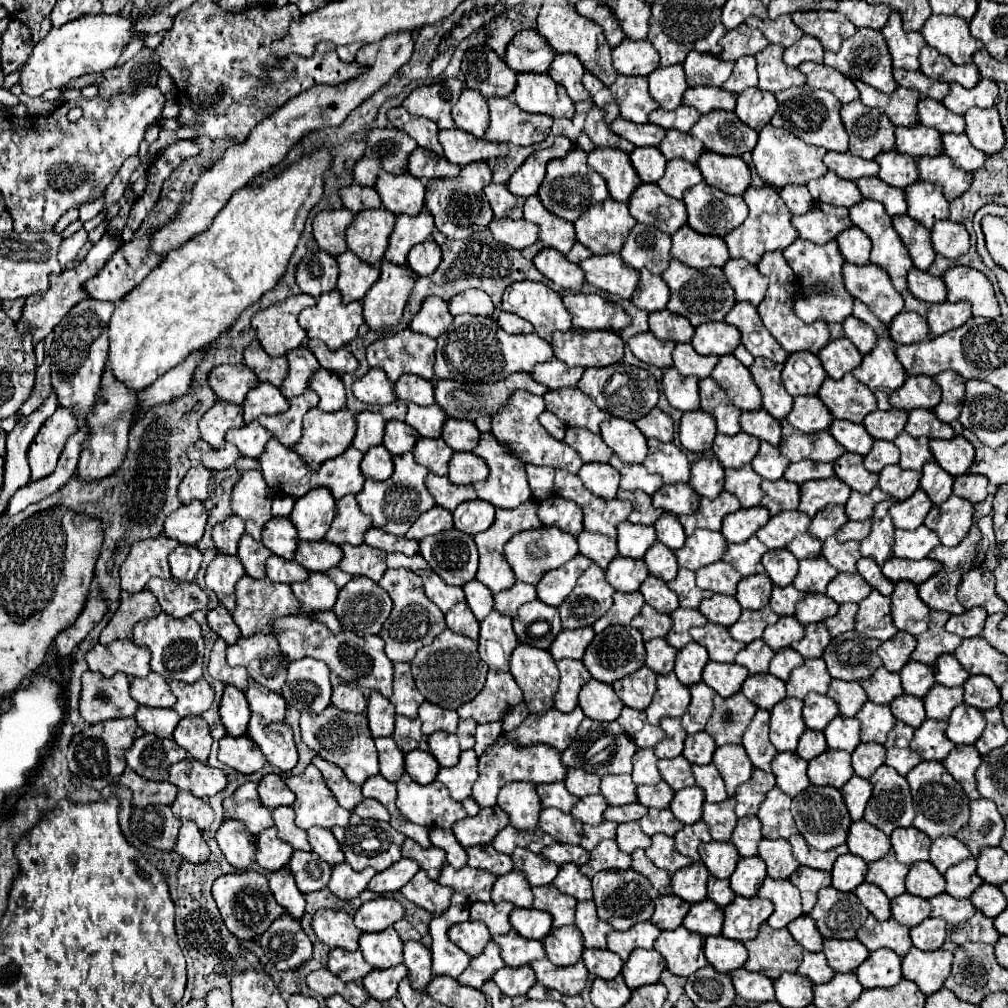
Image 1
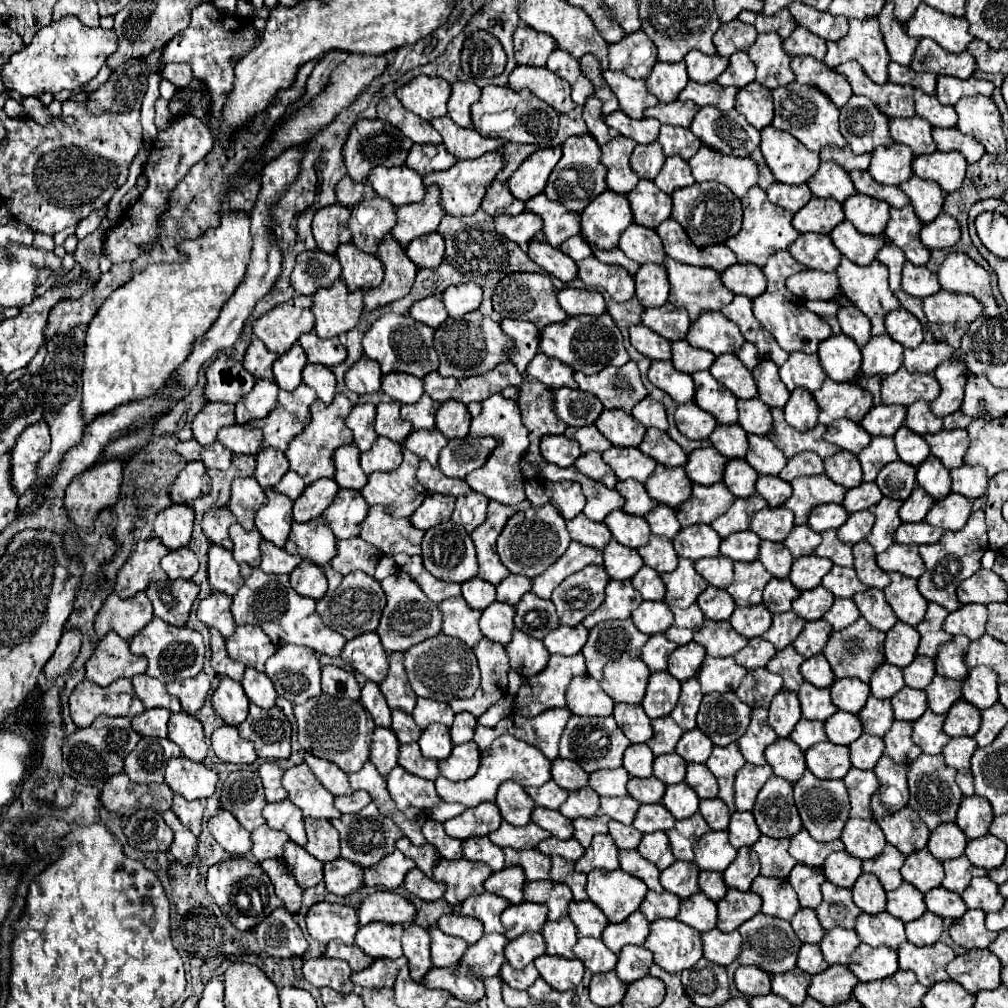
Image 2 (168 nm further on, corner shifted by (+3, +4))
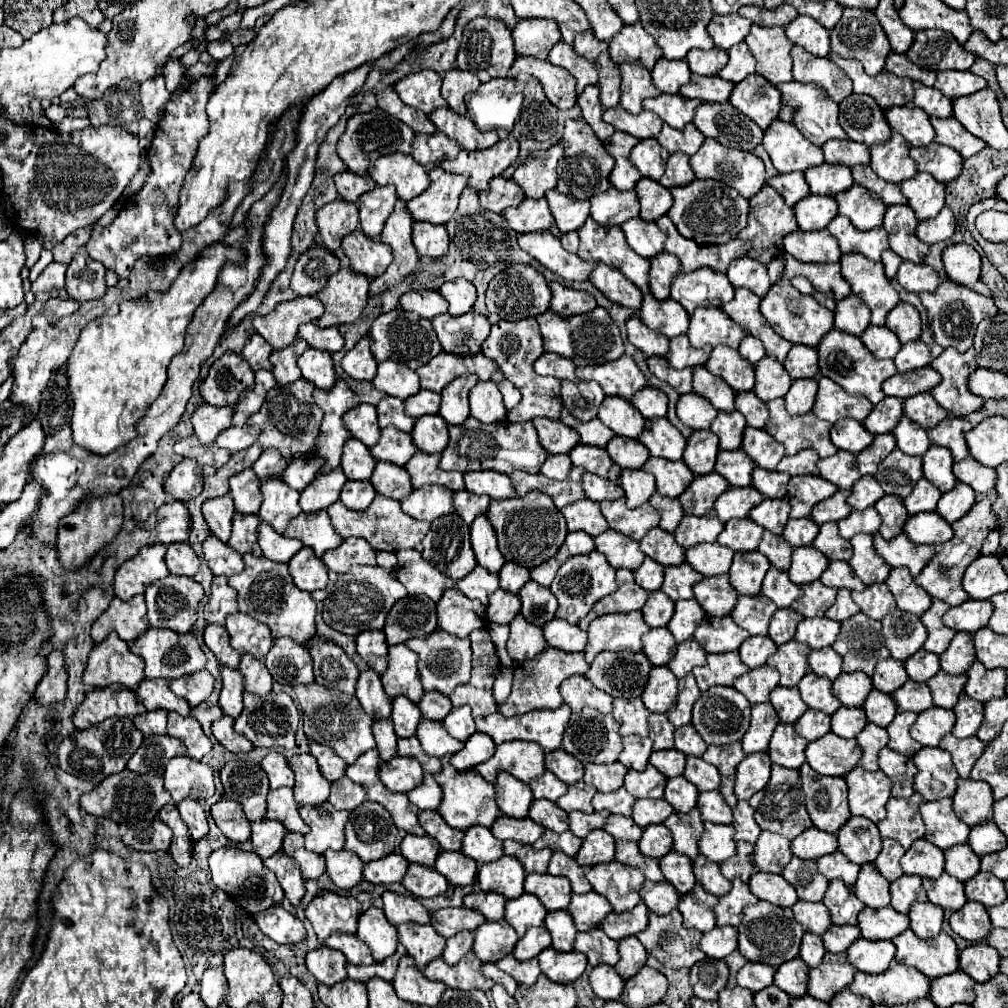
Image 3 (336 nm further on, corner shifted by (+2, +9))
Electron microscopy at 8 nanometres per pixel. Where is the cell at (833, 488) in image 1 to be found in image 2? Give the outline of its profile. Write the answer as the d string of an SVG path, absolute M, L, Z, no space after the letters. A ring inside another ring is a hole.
M825 475L817 477L799 477L791 483L793 495L785 503L787 509L795 515L795 525L805 525L809 511L821 503L841 503L845 497L845 487L833 483Z

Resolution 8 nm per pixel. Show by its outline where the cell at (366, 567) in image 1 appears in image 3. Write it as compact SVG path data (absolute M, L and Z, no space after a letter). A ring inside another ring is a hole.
M346 538L342 546L336 550L330 550L322 556L322 562L326 564L328 570L344 574L348 572L354 564L368 564L376 566L376 550L370 548L370 544L362 538Z

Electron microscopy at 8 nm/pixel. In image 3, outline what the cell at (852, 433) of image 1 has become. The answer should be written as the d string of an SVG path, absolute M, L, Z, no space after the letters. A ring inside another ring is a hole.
M838 420L838 424L832 426L830 438L836 448L848 450L848 452L862 452L866 446L872 444L872 434L866 432L862 422L858 420Z

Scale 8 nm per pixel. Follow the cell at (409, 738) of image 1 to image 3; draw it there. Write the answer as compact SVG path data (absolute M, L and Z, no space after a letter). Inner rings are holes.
M396 696L392 700L392 716L390 718L394 722L396 736L398 738L410 738L410 736L416 736L422 714L414 702L406 700L406 696Z

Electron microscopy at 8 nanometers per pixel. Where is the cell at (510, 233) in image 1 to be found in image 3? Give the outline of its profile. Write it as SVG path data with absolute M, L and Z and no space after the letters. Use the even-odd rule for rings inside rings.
M526 198L520 206L506 208L504 210L504 220L518 234L522 234L522 232L548 230L554 224L552 214L550 214L548 204L546 204L544 198L540 198L540 200Z

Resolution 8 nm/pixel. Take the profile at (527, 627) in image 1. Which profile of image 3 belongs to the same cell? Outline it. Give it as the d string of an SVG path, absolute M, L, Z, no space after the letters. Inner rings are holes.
M534 580L526 582L522 590L518 592L522 600L522 616L536 626L544 626L554 618L554 612L558 608L558 600L550 592L550 588L544 588L536 584Z

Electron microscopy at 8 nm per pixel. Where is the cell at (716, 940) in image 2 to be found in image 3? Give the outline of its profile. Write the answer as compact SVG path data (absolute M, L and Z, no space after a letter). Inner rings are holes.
M714 926L710 932L702 934L700 948L710 958L726 958L738 946L738 930L734 926Z

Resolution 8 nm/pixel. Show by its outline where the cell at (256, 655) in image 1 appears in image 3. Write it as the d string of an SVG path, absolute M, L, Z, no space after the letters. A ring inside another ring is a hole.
M234 614L226 618L226 630L230 634L230 644L238 654L250 654L254 658L264 660L268 650L272 648L270 628L266 624L256 622L248 614Z

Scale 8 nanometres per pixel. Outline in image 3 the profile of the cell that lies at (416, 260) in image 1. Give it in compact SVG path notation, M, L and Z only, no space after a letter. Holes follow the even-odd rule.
M414 222L412 242L418 250L418 256L440 258L448 252L448 232L444 226L434 226L426 222Z

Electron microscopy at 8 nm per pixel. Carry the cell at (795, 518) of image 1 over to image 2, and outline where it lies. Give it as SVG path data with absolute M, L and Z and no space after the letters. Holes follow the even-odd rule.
M765 507L751 519L751 531L767 541L785 541L793 529L793 513L785 507Z

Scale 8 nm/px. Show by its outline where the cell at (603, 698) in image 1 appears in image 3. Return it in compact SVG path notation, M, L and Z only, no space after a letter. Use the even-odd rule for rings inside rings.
M574 674L560 686L564 702L572 708L572 712L580 712L584 706L590 706L602 714L612 712L612 696L606 696L604 692L598 692L594 684L590 684L584 676Z

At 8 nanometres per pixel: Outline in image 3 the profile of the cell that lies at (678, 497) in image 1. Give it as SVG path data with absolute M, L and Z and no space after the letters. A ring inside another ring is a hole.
M648 458L642 470L650 472L656 478L656 490L668 498L680 496L694 480L694 474L684 464L684 460L672 462L662 458Z

